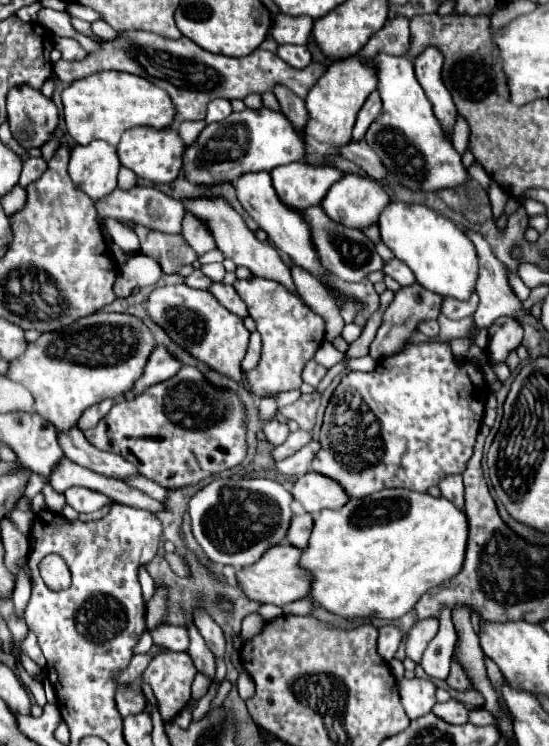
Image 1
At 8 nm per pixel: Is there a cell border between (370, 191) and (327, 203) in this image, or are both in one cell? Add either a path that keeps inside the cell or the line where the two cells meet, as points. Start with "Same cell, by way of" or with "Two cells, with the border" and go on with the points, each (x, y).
Same cell, by way of (370, 190), (351, 184)

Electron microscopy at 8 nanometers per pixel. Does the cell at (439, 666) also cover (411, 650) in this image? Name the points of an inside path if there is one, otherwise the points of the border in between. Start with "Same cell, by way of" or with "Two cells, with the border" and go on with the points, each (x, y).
Two cells, with the border (419, 664), (430, 640), (438, 633), (438, 618)

